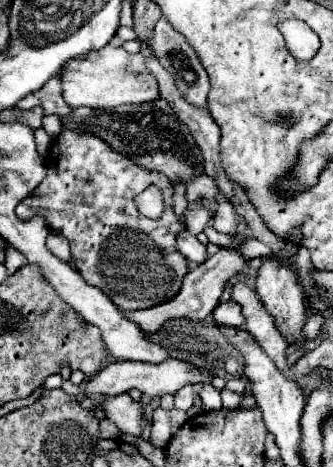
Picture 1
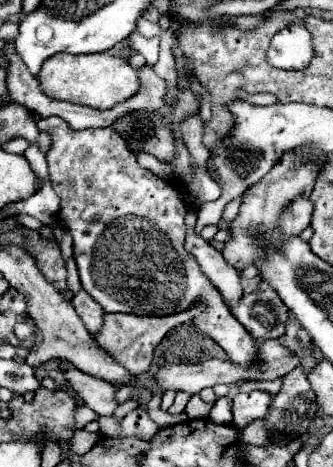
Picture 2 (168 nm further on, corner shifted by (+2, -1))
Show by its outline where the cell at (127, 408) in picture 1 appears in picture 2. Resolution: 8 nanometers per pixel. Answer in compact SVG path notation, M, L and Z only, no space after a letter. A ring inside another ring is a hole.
M68 365L68 369L64 371L64 379L84 399L84 403L90 409L94 409L98 415L112 415L114 409L118 407L118 403L114 399L114 393L116 393L114 385L110 385L98 377L86 375L80 369L76 369L74 365Z

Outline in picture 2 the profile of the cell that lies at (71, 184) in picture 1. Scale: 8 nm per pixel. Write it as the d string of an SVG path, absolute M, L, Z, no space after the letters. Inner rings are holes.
M48 117L48 119L38 119L38 127L40 131L48 131L52 135L52 149L48 151L46 159L48 159L48 167L50 167L50 181L52 181L52 189L58 193L58 197L62 199L60 203L60 213L58 213L58 219L60 223L72 233L74 237L74 259L78 263L78 269L80 269L80 281L82 281L82 289L96 301L100 303L100 307L106 311L106 313L132 313L132 315L172 315L172 313L180 313L180 311L186 311L190 309L192 305L196 303L206 303L206 309L192 319L194 327L198 331L202 331L204 335L208 335L212 341L216 341L228 355L230 361L238 363L238 365L252 365L256 361L256 341L252 339L252 335L236 321L236 317L232 317L232 311L228 309L228 305L224 303L222 295L218 293L218 289L208 281L208 277L204 277L198 261L184 249L184 215L186 215L186 201L182 197L182 185L176 183L176 189L174 185L168 181L168 179L162 179L158 175L154 175L152 171L146 171L138 165L136 161L136 155L128 149L126 141L110 127L106 129L84 129L84 131L76 131L72 129L64 119L60 117ZM88 205L100 205L100 215L94 215L92 219L84 219L84 211Z

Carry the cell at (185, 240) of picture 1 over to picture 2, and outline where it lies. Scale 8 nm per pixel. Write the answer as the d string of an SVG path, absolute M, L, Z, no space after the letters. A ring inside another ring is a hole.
M196 213L186 215L186 251L196 257L200 263L204 275L216 285L216 289L222 293L224 301L228 305L238 305L240 297L244 295L240 285L240 275L232 265L224 263L224 257L220 251L216 251L210 241L206 241L202 235L194 231L196 225Z

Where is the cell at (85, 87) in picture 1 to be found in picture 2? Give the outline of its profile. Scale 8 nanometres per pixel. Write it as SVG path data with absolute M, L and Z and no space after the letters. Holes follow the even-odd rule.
M58 53L44 61L40 73L36 75L46 97L88 105L92 109L110 109L116 103L126 101L140 89L138 71L122 57L110 53L92 53L92 55L70 55Z

